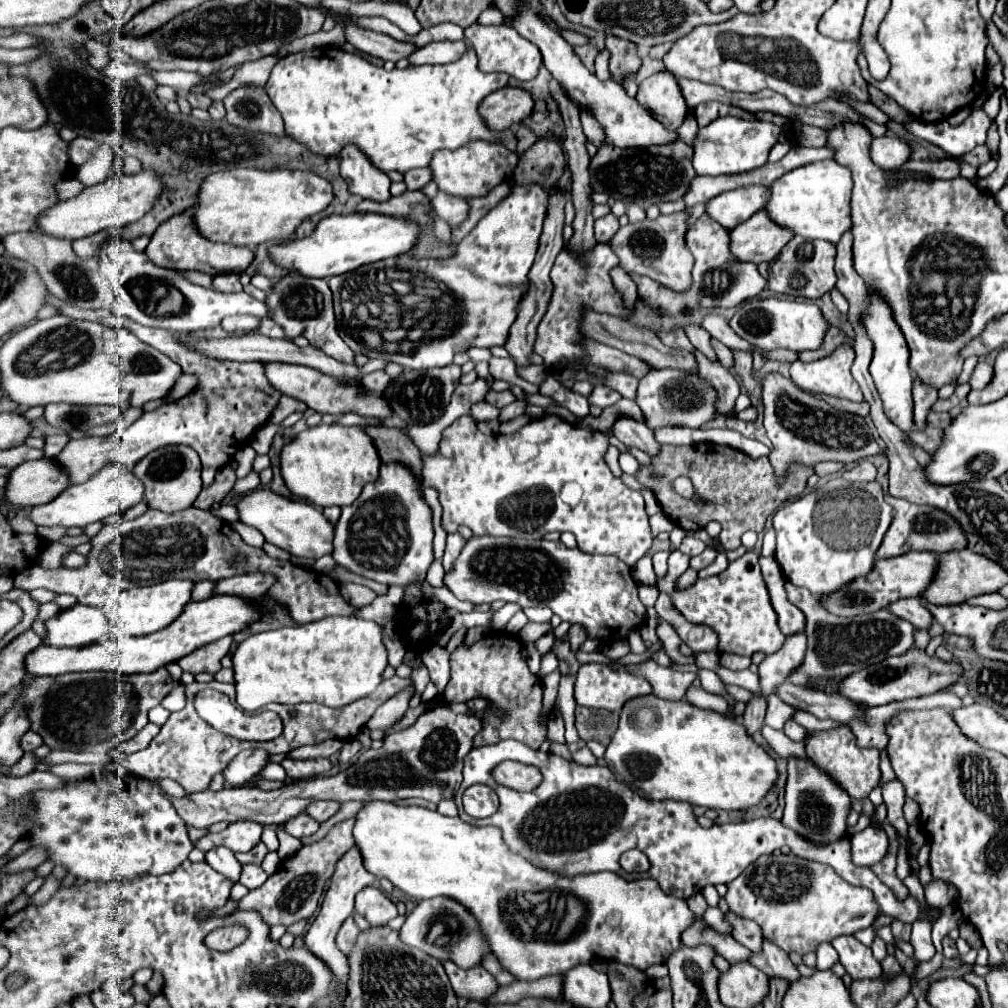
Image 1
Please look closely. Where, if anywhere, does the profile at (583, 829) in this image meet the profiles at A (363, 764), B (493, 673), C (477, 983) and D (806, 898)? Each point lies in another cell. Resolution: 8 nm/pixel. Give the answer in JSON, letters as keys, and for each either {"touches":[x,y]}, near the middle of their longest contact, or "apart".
{"A":{"touches":[462,773]},"B":{"touches":[508,739]},"C":"apart","D":{"touches":[840,876]}}

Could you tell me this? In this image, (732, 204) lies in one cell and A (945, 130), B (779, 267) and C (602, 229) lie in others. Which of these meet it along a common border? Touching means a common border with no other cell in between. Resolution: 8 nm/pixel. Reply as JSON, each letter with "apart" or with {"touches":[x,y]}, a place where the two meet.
{"A":"apart","B":"apart","C":"apart"}

